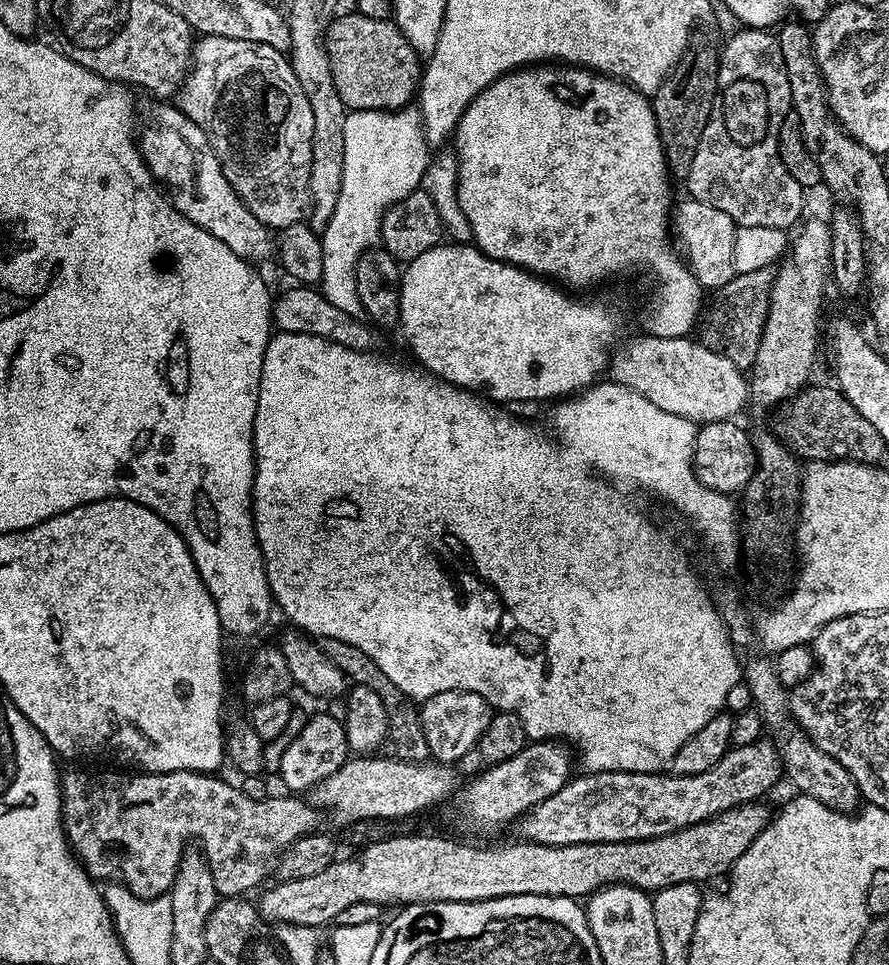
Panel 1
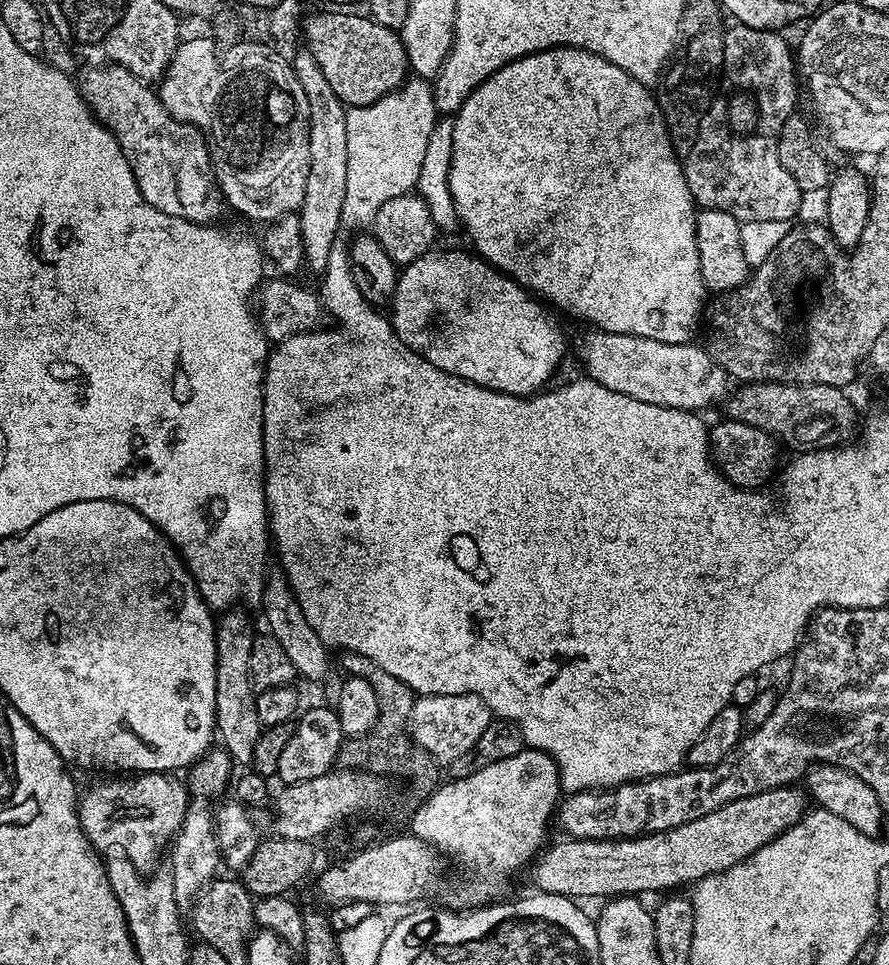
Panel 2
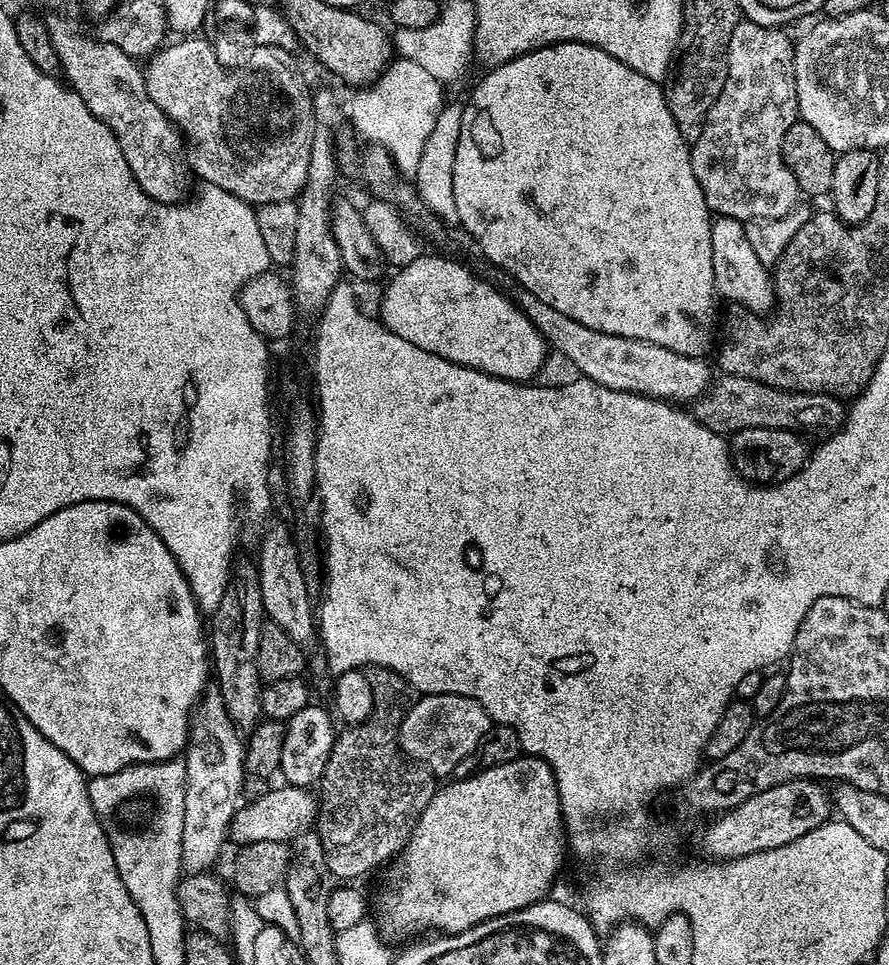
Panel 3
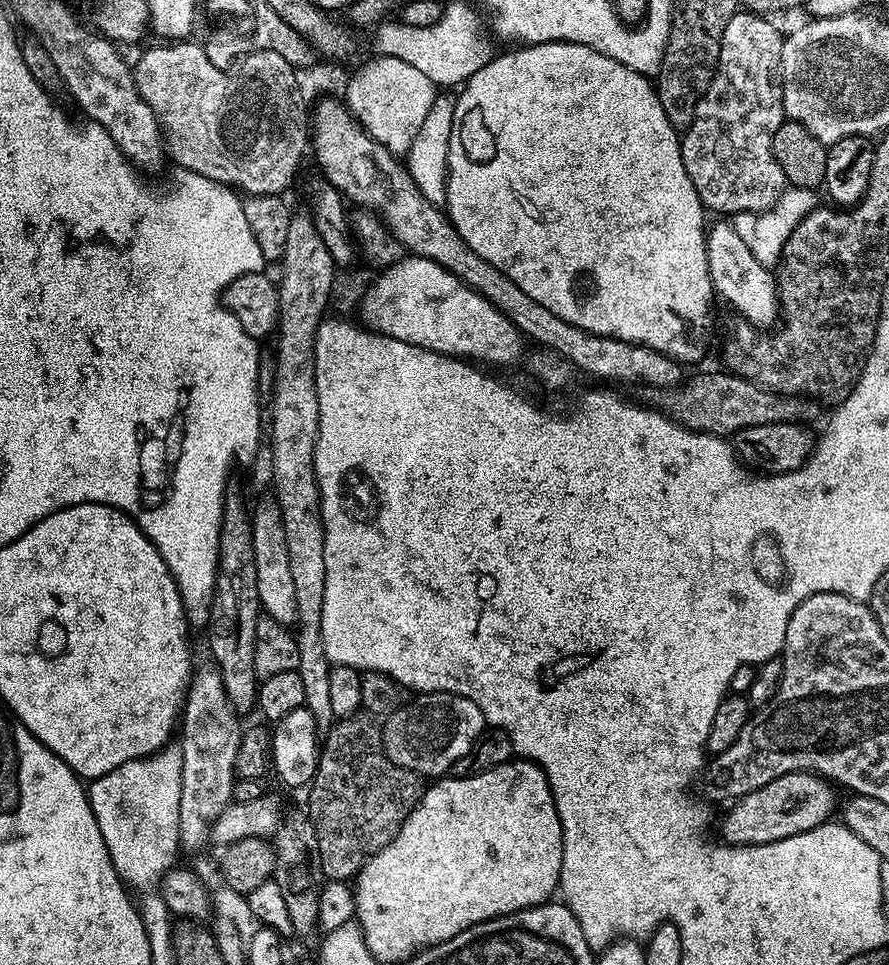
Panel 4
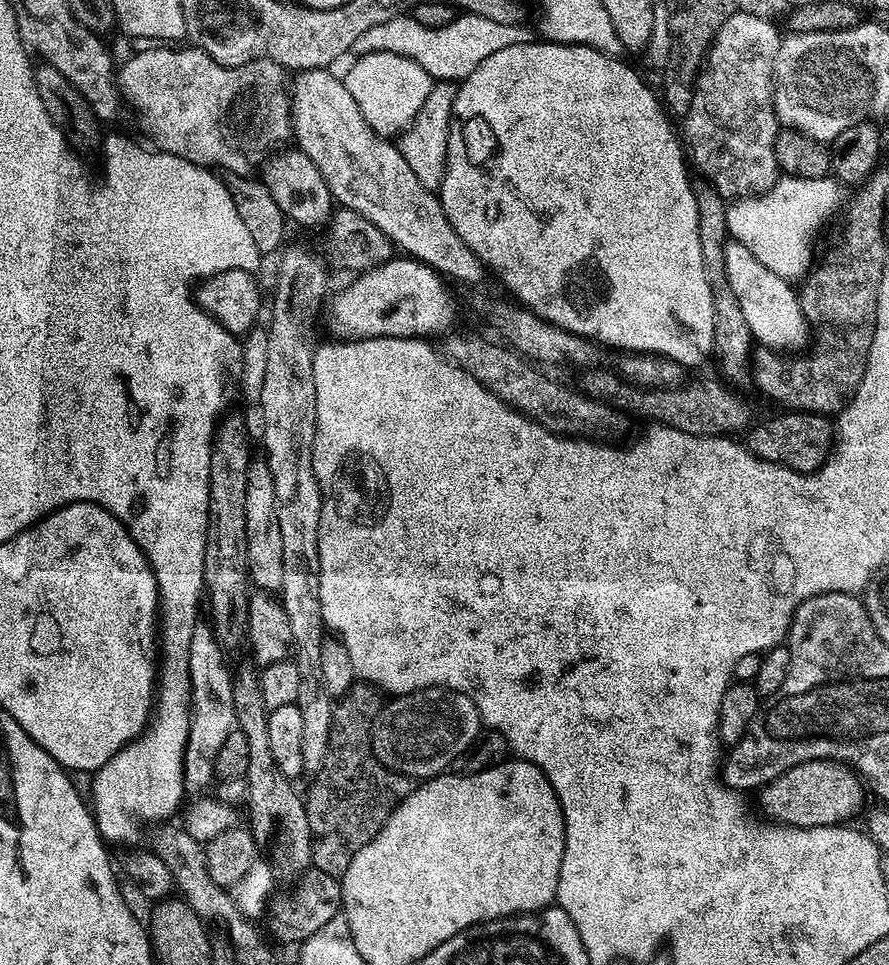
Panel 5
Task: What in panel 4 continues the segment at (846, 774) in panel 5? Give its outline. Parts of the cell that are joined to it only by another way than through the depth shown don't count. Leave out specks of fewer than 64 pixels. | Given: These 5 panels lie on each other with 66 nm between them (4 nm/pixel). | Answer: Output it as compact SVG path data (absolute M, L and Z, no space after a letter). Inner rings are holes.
M791 772L766 782L758 790L739 797L728 816L728 832L733 843L769 844L784 836L793 836L806 830L814 830L819 824L833 819L837 789L825 777L811 772Z

